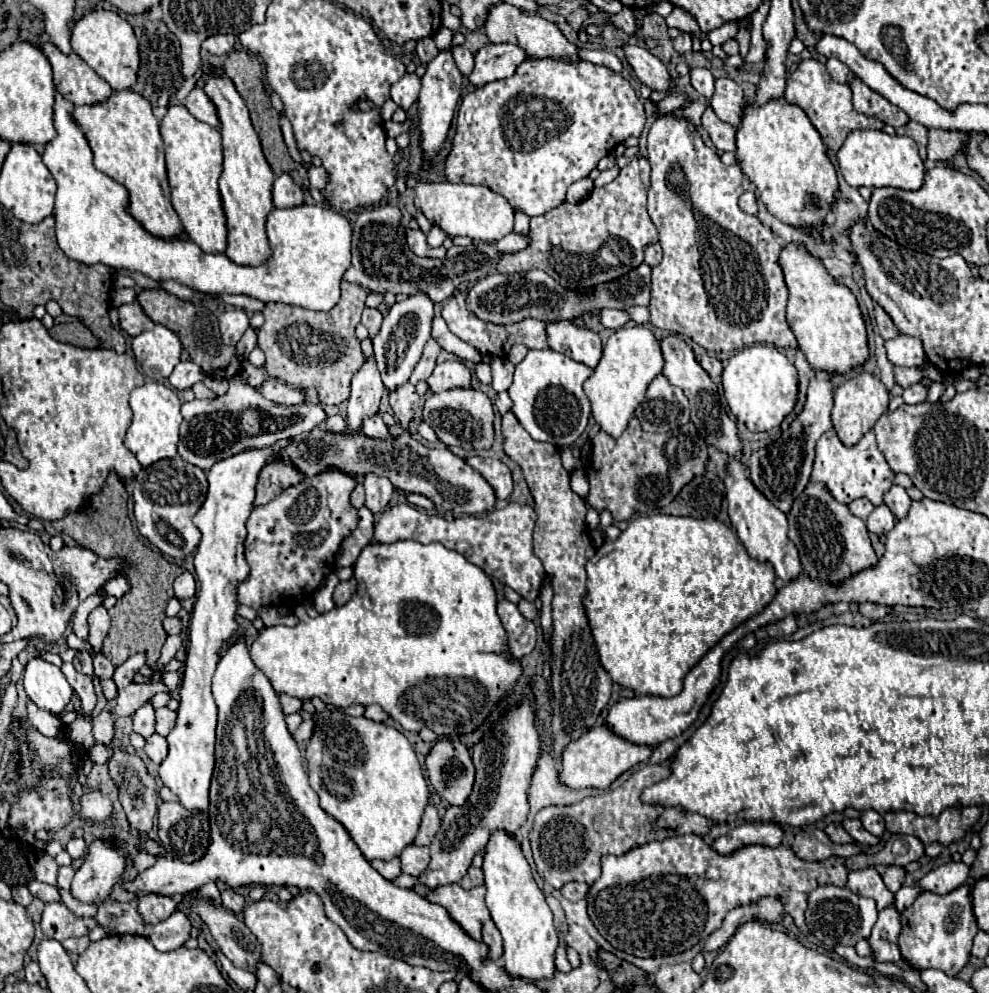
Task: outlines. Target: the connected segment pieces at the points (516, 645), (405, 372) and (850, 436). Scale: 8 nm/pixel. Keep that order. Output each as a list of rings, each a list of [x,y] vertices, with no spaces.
[[[501,600],[497,604],[497,614],[503,622],[503,628],[507,632],[507,650],[513,660],[523,658],[535,648],[535,626],[533,622],[525,620],[517,606],[509,600]]]
[[[417,292],[407,296],[401,302],[395,302],[389,310],[389,314],[383,318],[381,330],[373,340],[375,348],[375,360],[377,368],[381,372],[383,384],[389,392],[397,390],[401,384],[405,384],[415,368],[415,364],[421,358],[423,346],[429,340],[431,334],[431,320],[433,320],[433,302],[425,292]]]
[[[863,372],[859,376],[847,380],[845,384],[841,384],[835,390],[833,400],[835,400],[833,414],[831,414],[833,428],[835,428],[839,440],[845,446],[853,446],[853,444],[857,444],[873,428],[873,424],[879,420],[879,416],[887,412],[889,392],[887,392],[887,388],[881,384],[881,380],[877,376],[871,376],[871,374]]]

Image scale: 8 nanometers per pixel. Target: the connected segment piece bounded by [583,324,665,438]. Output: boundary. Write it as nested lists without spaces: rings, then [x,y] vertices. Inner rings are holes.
[[[627,324],[609,336],[607,344],[603,346],[599,364],[593,368],[593,374],[583,384],[585,394],[591,402],[591,416],[605,434],[613,438],[619,438],[623,434],[629,420],[633,418],[635,408],[643,402],[647,386],[657,374],[661,374],[663,364],[665,360],[659,340],[645,326]]]

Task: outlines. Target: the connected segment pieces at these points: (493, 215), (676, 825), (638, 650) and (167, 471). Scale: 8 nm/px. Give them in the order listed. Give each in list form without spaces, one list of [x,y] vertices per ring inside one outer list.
[[[411,182],[415,188],[415,206],[429,218],[429,222],[437,222],[451,238],[453,236],[469,236],[473,240],[495,242],[507,236],[513,230],[513,208],[511,204],[491,192],[487,186],[471,186],[471,184],[451,184],[451,182]]]
[[[653,764],[639,768],[619,788],[599,796],[589,796],[575,806],[547,806],[537,812],[533,830],[529,834],[533,858],[545,884],[561,888],[567,882],[593,884],[601,876],[601,848],[603,854],[625,854],[631,848],[651,840],[665,840],[679,834],[705,836],[711,822],[701,814],[689,814],[681,808],[661,808],[641,802],[643,788],[669,776],[667,764]]]
[[[655,514],[655,516],[643,516],[629,522],[627,530],[621,532],[621,536],[615,542],[605,542],[591,560],[587,560],[587,594],[583,596],[583,608],[591,626],[591,634],[597,646],[599,662],[611,676],[611,680],[623,688],[631,688],[639,694],[647,696],[677,696],[683,688],[685,674],[729,632],[733,632],[739,624],[747,622],[751,616],[759,614],[777,594],[775,588],[775,572],[769,564],[761,564],[745,552],[743,544],[739,542],[735,530],[725,526],[719,520],[697,520],[697,518],[681,518],[681,516],[667,516],[667,514]]]
[[[179,456],[173,460],[159,460],[143,468],[135,476],[133,502],[135,502],[135,520],[139,534],[145,536],[153,546],[171,558],[185,558],[191,554],[199,540],[201,532],[193,524],[195,512],[201,508],[207,494],[207,476],[201,468],[187,464]]]

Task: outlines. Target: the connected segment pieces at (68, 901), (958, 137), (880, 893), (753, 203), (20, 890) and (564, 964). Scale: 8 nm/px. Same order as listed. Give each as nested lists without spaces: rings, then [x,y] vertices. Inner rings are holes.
[[[59,889],[62,902],[79,917],[93,917],[97,913],[97,905],[83,904],[73,898],[69,891]]]
[[[929,130],[929,160],[945,162],[947,158],[957,156],[967,144],[967,134],[955,130]]]
[[[865,868],[857,872],[849,872],[847,886],[857,894],[865,898],[875,898],[877,910],[883,910],[893,902],[893,894],[887,890],[887,886],[881,880],[881,874],[875,868]]]
[[[753,192],[741,194],[739,206],[741,206],[741,210],[747,212],[747,214],[757,214],[757,198],[755,198],[755,194],[753,194]]]
[[[25,885],[12,887],[13,901],[21,904],[25,908],[28,906],[28,902],[32,901],[32,896],[28,895],[28,888]]]
[[[561,940],[559,946],[557,946],[557,950],[555,950],[555,966],[561,972],[569,972],[571,970],[571,964],[567,960],[567,954],[565,954],[565,948],[567,948],[567,944],[565,944],[565,940]]]

